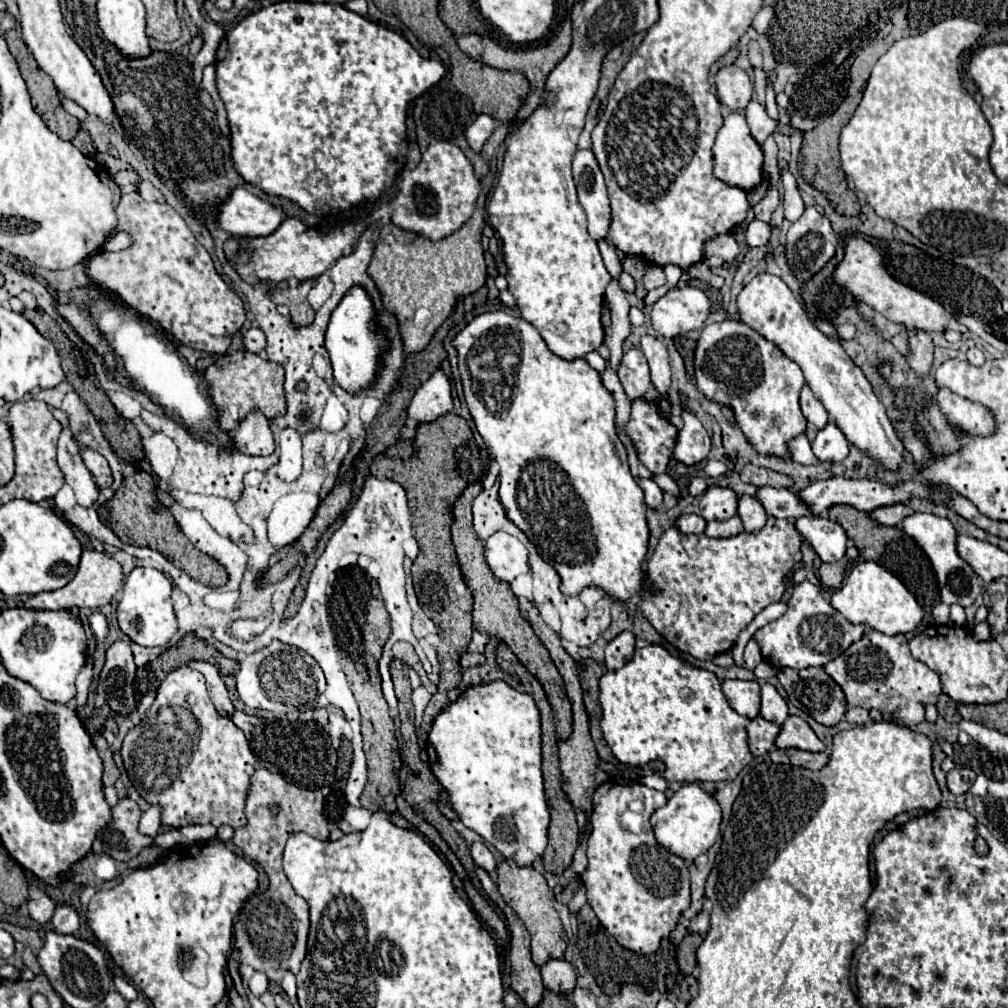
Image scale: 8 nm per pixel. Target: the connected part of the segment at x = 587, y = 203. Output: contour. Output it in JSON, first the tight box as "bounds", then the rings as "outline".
{"bounds":[573,149,611,241],"outline":[[[591,149],[577,151],[573,157],[573,179],[577,183],[579,203],[589,219],[589,235],[595,241],[607,239],[611,223],[611,207],[607,185],[599,163]]]}

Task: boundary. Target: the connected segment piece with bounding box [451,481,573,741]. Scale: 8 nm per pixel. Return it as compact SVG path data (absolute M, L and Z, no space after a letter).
M479 481L475 485L469 485L461 493L461 497L455 503L455 511L453 511L455 513L455 523L451 525L453 545L455 545L455 551L457 551L461 573L463 573L465 585L471 589L473 599L475 599L475 605L473 605L473 623L475 623L475 629L477 631L487 633L489 637L495 637L501 643L505 643L515 653L515 657L521 661L521 665L527 667L527 671L537 677L537 681L543 685L543 689L547 693L547 699L549 699L549 703L553 707L555 725L557 725L557 737L561 741L565 741L573 733L573 729L571 729L571 725L573 725L573 713L571 713L571 703L569 703L567 693L565 693L565 687L563 687L563 679L561 679L559 671L555 669L555 665L553 665L553 661L551 661L545 645L537 639L537 635L533 633L531 625L521 617L519 607L517 607L517 597L513 595L511 587L507 583L499 581L489 571L489 567L485 563L485 555L483 555L483 543L477 537L477 533L473 531L471 505L473 505L473 499L481 493L481 489L483 489L483 483Z

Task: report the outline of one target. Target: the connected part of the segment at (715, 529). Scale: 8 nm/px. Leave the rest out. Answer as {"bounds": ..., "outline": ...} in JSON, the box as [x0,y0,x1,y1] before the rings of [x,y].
{"bounds":[705,515,743,537],"outline":[[[735,515],[725,521],[709,521],[705,535],[707,537],[733,537],[733,535],[739,535],[741,531],[743,531],[743,523],[739,515]]]}

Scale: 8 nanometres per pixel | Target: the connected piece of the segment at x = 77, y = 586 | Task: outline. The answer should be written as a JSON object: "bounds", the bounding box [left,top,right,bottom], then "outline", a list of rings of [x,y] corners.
{"bounds":[25,549,123,609],"outline":[[[85,549],[81,555],[77,575],[65,587],[61,587],[57,591],[49,591],[49,593],[31,595],[25,601],[25,607],[27,609],[81,609],[81,607],[99,609],[103,605],[109,605],[121,587],[123,587],[121,565],[107,553],[97,553],[97,551]]]}

